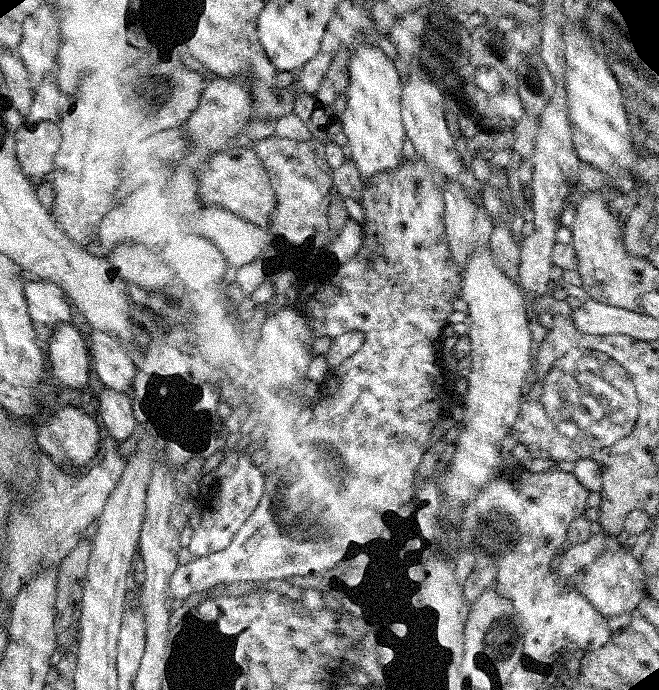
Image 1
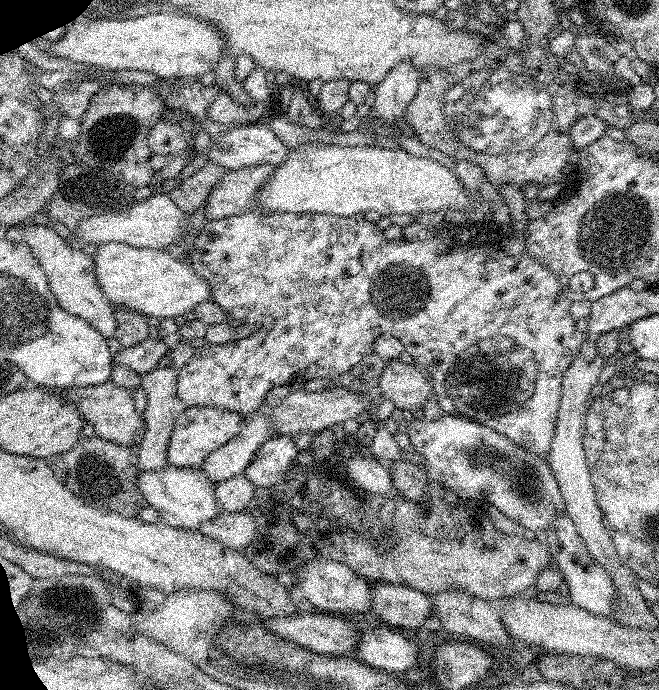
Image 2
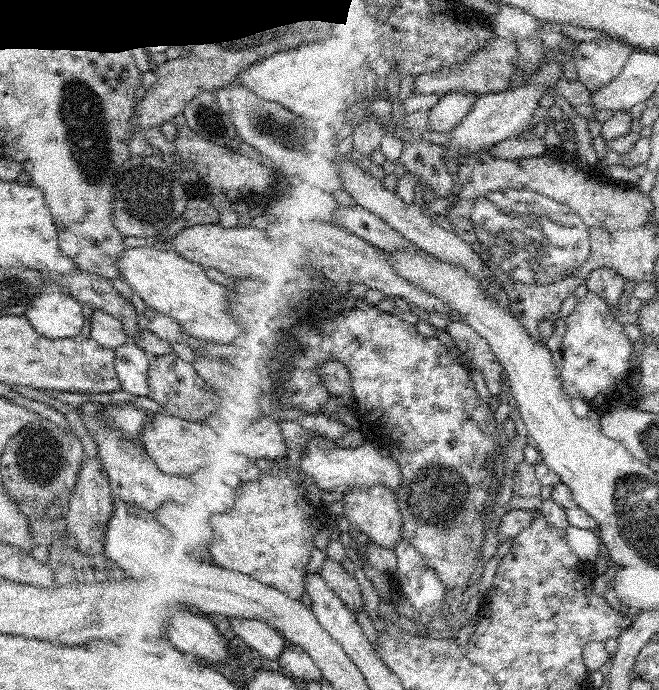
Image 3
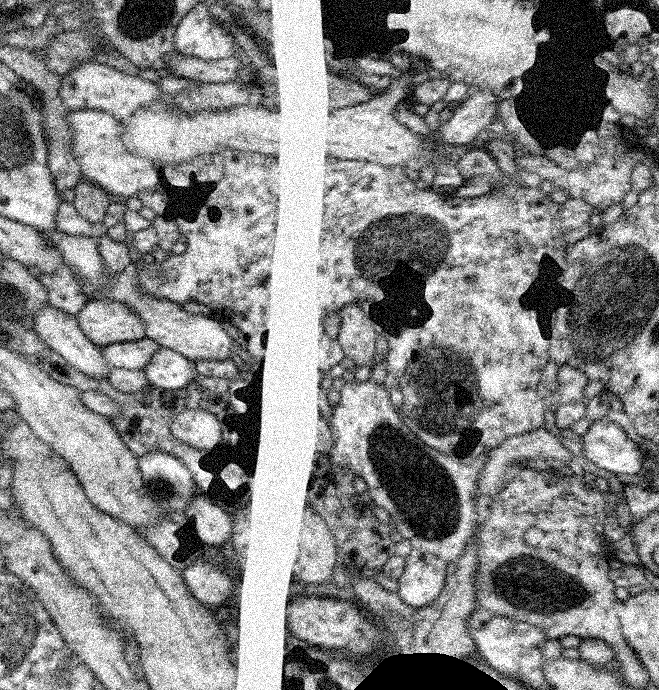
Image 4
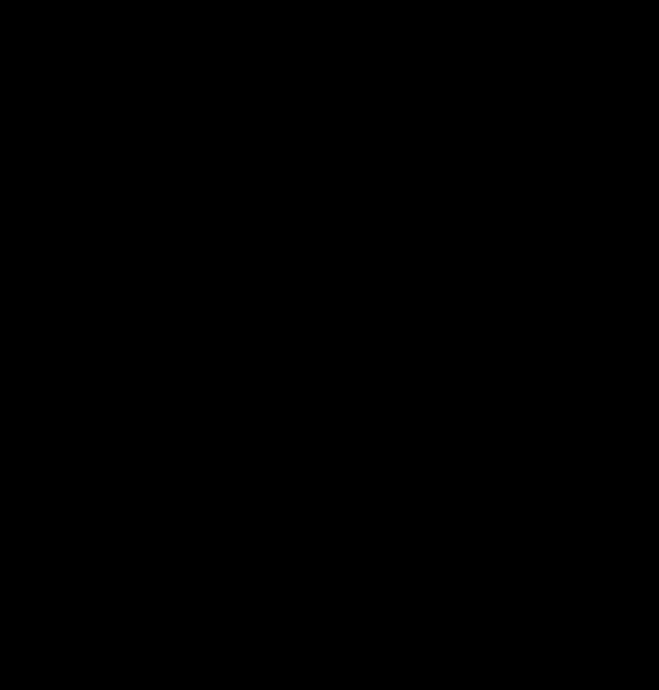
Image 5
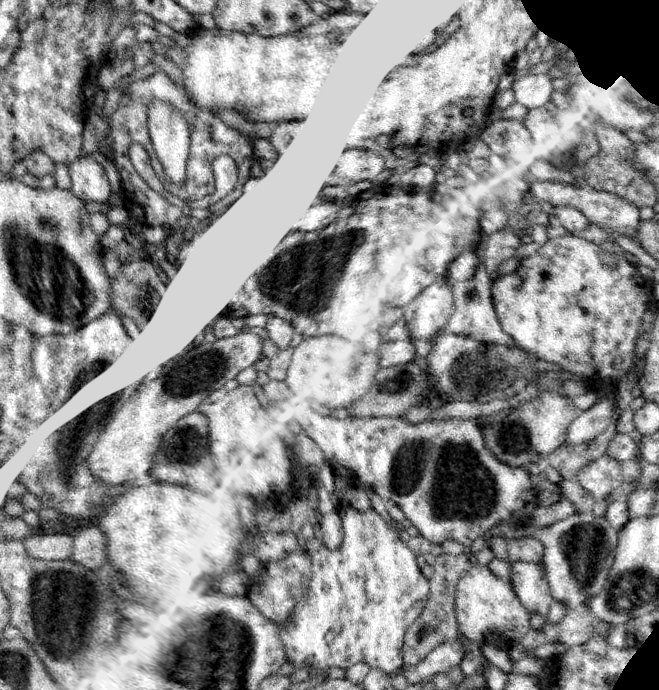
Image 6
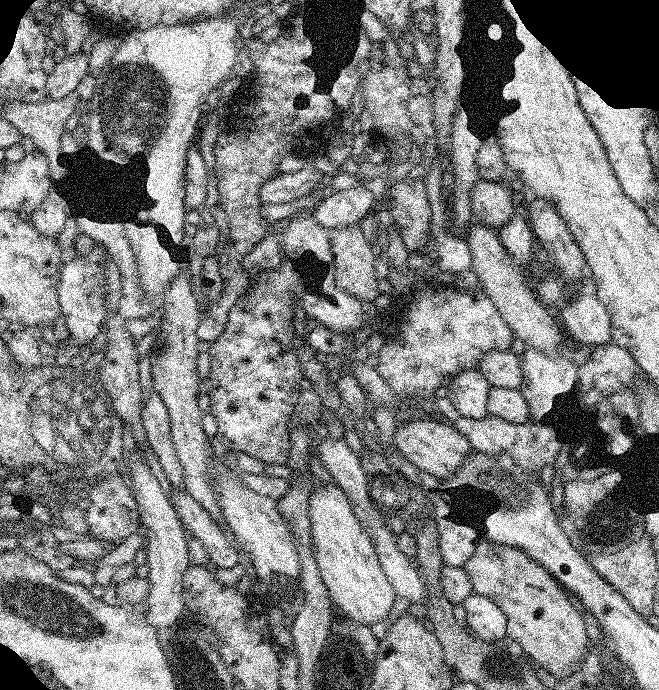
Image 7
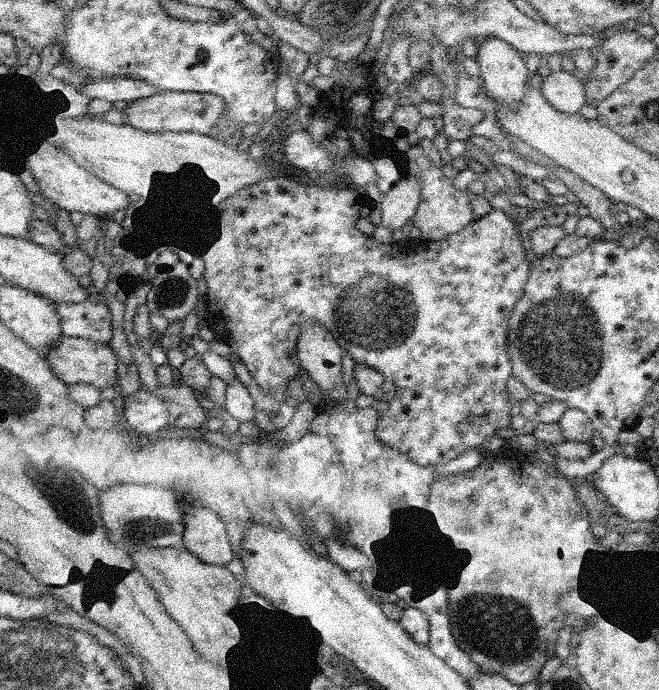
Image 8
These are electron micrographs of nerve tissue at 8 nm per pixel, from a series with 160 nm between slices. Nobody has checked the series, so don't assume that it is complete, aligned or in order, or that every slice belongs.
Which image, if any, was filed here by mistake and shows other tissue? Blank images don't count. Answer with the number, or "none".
6

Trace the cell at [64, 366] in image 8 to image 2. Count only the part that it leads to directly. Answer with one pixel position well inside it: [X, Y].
[199, 432]

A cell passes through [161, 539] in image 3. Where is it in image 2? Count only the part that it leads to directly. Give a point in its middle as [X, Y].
[185, 497]

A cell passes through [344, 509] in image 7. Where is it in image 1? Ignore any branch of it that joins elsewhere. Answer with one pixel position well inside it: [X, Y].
[373, 126]

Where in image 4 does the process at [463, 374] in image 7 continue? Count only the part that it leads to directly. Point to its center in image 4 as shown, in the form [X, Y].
[168, 370]

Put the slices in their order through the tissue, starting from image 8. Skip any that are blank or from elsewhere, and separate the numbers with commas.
8, 4, 2, 1, 3, 7

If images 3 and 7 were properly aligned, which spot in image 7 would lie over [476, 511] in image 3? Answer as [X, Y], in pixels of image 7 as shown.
[275, 223]

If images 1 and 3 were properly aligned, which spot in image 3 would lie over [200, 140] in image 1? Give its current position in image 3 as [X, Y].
[104, 437]

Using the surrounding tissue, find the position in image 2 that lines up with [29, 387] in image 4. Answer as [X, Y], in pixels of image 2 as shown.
[131, 547]

